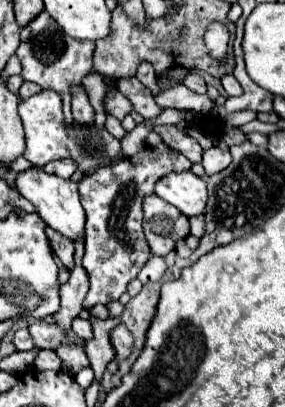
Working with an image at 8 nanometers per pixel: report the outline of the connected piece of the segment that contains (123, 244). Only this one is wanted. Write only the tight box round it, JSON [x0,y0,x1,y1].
[78,142,192,310]

